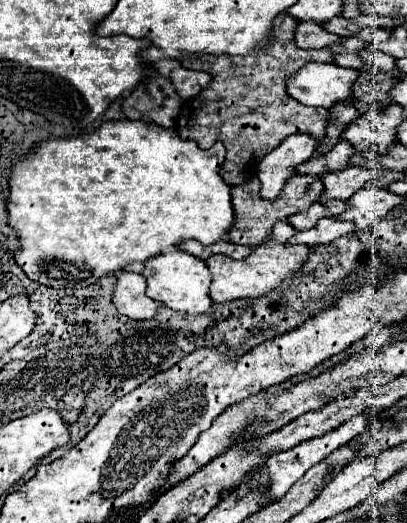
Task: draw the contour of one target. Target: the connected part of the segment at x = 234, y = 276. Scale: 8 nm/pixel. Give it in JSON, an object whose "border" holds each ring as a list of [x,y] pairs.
{"border":[[[283,221],[273,227],[273,237],[267,243],[253,249],[253,253],[241,261],[229,259],[227,255],[209,257],[205,263],[213,275],[211,291],[209,291],[211,299],[217,303],[223,303],[223,301],[233,301],[233,299],[243,299],[243,297],[261,297],[261,295],[269,293],[271,289],[277,289],[277,285],[281,285],[287,277],[293,277],[293,273],[297,273],[299,267],[305,265],[305,261],[311,253],[311,247],[291,245],[287,241],[295,233],[297,233],[297,229],[293,225],[289,225],[287,221]]]}

